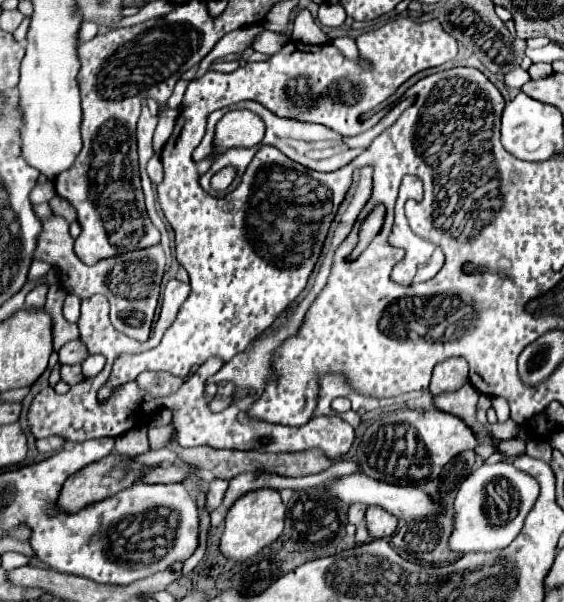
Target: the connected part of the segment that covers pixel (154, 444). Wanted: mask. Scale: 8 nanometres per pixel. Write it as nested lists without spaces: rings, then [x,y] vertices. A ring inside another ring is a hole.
[[[149,426],[149,432],[147,432],[147,434],[149,434],[151,450],[159,450],[159,448],[163,448],[163,446],[169,442],[171,432],[173,432],[171,426],[161,426],[161,428],[153,428],[153,426]]]

